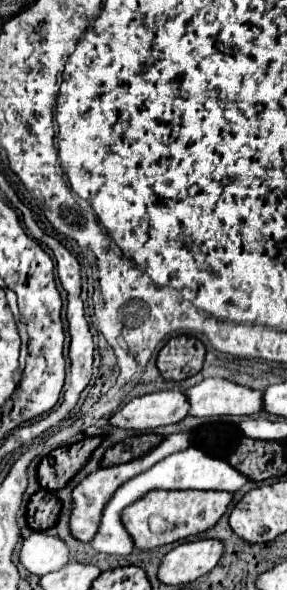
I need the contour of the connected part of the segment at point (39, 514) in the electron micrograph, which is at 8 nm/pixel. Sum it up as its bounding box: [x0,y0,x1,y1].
[25,490,61,532]

